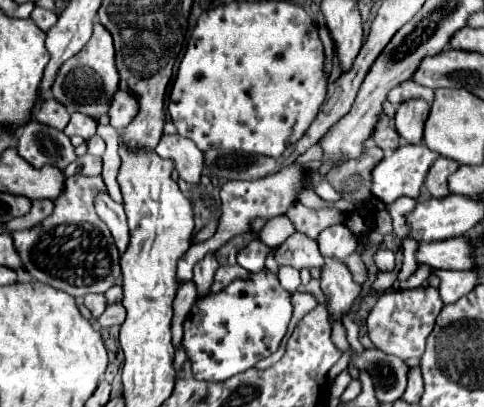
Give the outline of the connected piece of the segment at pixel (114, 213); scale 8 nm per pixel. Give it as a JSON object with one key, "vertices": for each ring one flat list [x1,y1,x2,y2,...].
{"vertices":[[100,193,94,205,96,205,96,213,100,215,100,219,108,225,118,251,124,253,128,247,130,235,128,235,128,223,126,223,126,213,124,213,122,203,116,203,108,193]]}

